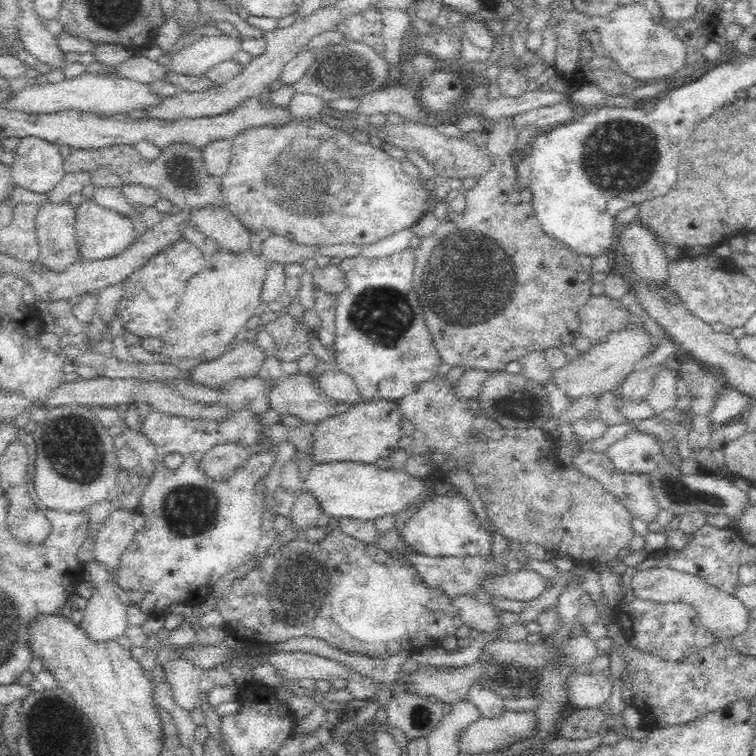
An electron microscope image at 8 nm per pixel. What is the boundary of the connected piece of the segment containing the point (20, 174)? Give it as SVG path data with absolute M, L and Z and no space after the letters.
M36 137L21 138L14 150L13 181L32 192L45 193L66 174L61 146Z

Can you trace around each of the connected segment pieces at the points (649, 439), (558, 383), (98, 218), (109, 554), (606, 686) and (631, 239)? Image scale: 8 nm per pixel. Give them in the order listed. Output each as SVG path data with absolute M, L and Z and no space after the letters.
M632 430L603 453L616 470L650 474L657 468L659 444L653 436Z
M642 326L612 332L604 342L593 345L590 352L572 357L572 361L566 364L566 367L553 371L548 382L562 390L566 394L566 398L570 398L570 400L574 400L578 396L602 394L604 390L618 388L628 374L634 372L644 363L644 358L652 354L652 350L649 348L651 345L649 336L650 333Z
M86 199L75 210L76 246L79 250L80 260L102 260L120 254L128 248L137 238L137 233L130 218L122 214L102 208L92 199Z
M112 511L93 539L93 560L104 567L115 582L118 582L124 552L136 534L132 526L134 515L132 511Z
M578 672L568 680L569 701L576 709L600 709L608 700L612 691L612 681L608 673Z
M640 220L615 230L618 251L630 258L630 263L640 279L663 285L667 277L668 258L657 235Z

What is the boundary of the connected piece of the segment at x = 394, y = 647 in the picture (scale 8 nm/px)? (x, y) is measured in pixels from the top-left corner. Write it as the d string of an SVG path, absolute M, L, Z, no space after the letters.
M338 524L334 528L327 530L324 538L318 543L311 543L308 540L294 539L293 541L283 544L274 554L267 553L268 556L260 560L260 566L256 566L254 570L250 570L247 576L236 578L230 584L230 590L226 594L222 594L216 600L216 609L223 617L223 629L228 637L234 637L236 640L259 640L268 644L283 643L291 638L296 637L314 637L324 640L328 646L341 650L348 654L360 654L372 657L386 659L399 651L409 651L412 647L424 647L433 643L435 639L444 640L448 636L454 636L463 626L460 616L455 612L452 600L448 599L438 589L428 589L424 587L422 580L419 579L418 573L414 568L410 567L405 561L390 556L386 551L376 547L357 541L353 536L348 536L342 532Z

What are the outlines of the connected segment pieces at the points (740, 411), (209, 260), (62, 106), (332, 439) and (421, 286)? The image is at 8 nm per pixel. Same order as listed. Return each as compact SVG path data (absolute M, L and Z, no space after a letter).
M727 386L720 394L718 402L711 408L709 419L714 427L720 428L732 420L744 417L751 404L751 398Z
M220 249L205 257L204 268L183 286L179 303L167 318L167 329L158 336L162 346L154 356L162 362L179 365L188 358L208 363L226 352L236 334L246 328L255 316L256 308L262 305L262 283L268 264L265 258L250 249L238 254Z
M84 72L78 78L62 80L58 84L42 84L26 87L19 93L13 93L9 101L10 109L19 112L50 113L62 110L76 110L94 115L129 114L133 110L144 111L165 103L162 94L156 94L151 84L142 84L140 81L129 80L125 77L104 76L94 72Z
M389 399L363 401L356 406L342 408L326 420L314 422L311 439L306 448L297 448L300 460L310 460L314 464L324 463L373 463L377 458L389 456L403 436L402 416L395 403Z
M500 124L490 129L488 134L487 146L494 163L485 175L478 178L472 188L464 190L463 195L466 199L464 212L455 214L449 221L440 222L438 229L430 236L420 238L418 246L415 248L416 262L414 269L414 291L418 294L420 304L424 306L424 316L426 316L426 325L428 325L430 335L434 341L434 346L438 349L441 361L444 367L461 367L466 371L485 370L486 372L505 371L507 365L512 362L518 362L521 356L527 352L544 351L547 348L563 347L564 344L573 344L579 338L579 316L578 309L592 296L590 291L594 284L592 279L592 270L586 266L582 260L583 257L567 250L558 240L546 236L539 227L538 220L534 217L534 211L531 204L511 204L510 194L517 189L516 181L518 176L515 173L516 160L514 152L518 144L518 131L508 124Z

